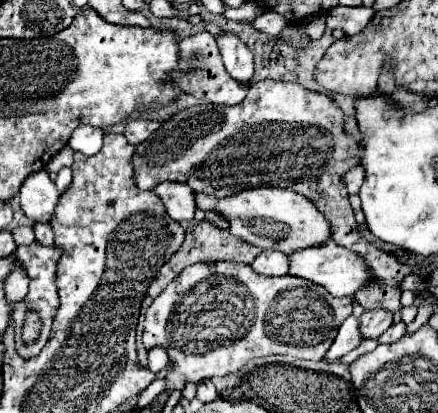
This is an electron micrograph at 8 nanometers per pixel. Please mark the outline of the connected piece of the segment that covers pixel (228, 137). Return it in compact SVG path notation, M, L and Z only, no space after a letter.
M261 80L249 86L247 96L243 102L235 106L225 104L197 104L191 106L175 116L171 116L159 130L155 130L145 142L141 142L135 148L133 154L133 168L135 168L135 184L141 190L151 190L163 180L181 180L187 182L193 192L201 192L207 196L217 198L229 198L237 192L249 190L249 188L261 188L265 184L277 186L277 188L291 188L309 200L317 204L317 208L327 216L331 222L333 240L349 250L355 250L359 256L365 258L365 262L375 272L375 282L371 282L365 290L355 294L355 300L365 308L385 308L387 312L397 312L401 308L399 304L399 292L397 284L411 274L411 268L407 264L401 264L393 254L381 252L373 244L369 244L359 234L359 226L353 216L353 208L349 204L349 194L343 182L343 174L357 166L361 160L361 144L345 132L345 116L343 110L337 106L335 100L321 92L311 92L303 88L297 82L275 82L275 80Z

